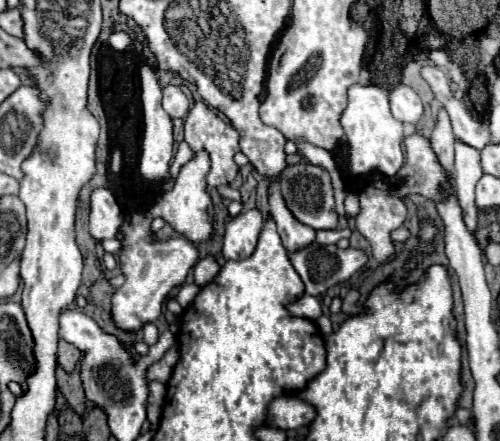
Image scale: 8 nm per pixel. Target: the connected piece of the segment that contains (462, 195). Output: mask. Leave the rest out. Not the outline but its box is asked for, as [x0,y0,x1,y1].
[454,142,482,234]

